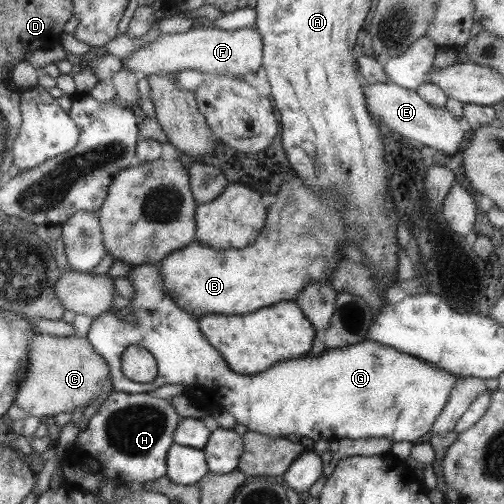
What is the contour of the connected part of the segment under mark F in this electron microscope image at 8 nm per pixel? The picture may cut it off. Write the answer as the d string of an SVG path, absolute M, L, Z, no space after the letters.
M216 27L193 28L188 32L160 34L158 40L134 50L130 56L122 58L122 68L132 72L139 71L150 75L176 73L180 70L200 70L206 74L234 75L250 74L263 66L262 36L254 27L241 30L224 31Z

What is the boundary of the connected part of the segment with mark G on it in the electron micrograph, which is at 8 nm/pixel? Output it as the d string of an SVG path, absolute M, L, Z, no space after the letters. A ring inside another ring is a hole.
M132 265L130 270L132 271L127 278L132 281L136 293L129 304L133 307L132 313L136 316L136 321L125 321L111 313L100 315L92 321L87 336L92 347L108 365L109 379L114 385L114 391L128 394L150 393L164 384L190 386L192 382L192 388L198 392L198 396L224 396L224 398L198 398L196 403L210 404L210 408L214 404L212 410L226 409L232 413L236 424L244 424L248 430L266 436L287 438L288 434L296 434L300 437L311 438L314 442L322 439L328 441L351 439L353 441L386 437L392 441L392 444L402 441L416 444L420 436L431 431L434 421L448 402L452 386L458 380L458 376L427 364L420 358L366 338L351 346L325 349L321 355L310 354L303 358L278 362L260 374L252 376L236 374L223 360L218 350L215 350L206 340L200 330L198 320L192 318L189 312L182 310L172 298L165 294L158 265ZM128 346L142 346L154 356L158 378L144 384L126 378L122 372L121 359Z

